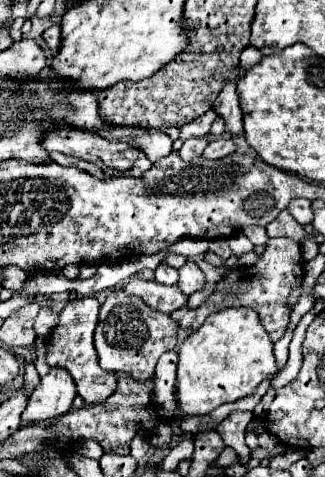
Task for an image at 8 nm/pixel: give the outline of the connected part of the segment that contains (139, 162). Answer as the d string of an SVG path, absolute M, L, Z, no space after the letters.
M63 126L51 128L45 134L43 146L47 150L57 150L57 152L63 152L67 156L95 162L105 172L105 176L141 176L143 172L147 172L153 166L139 148L133 148L125 142L111 142L111 140L105 140L105 138L91 134L91 132L85 132L85 130L67 130L67 126L65 128Z

